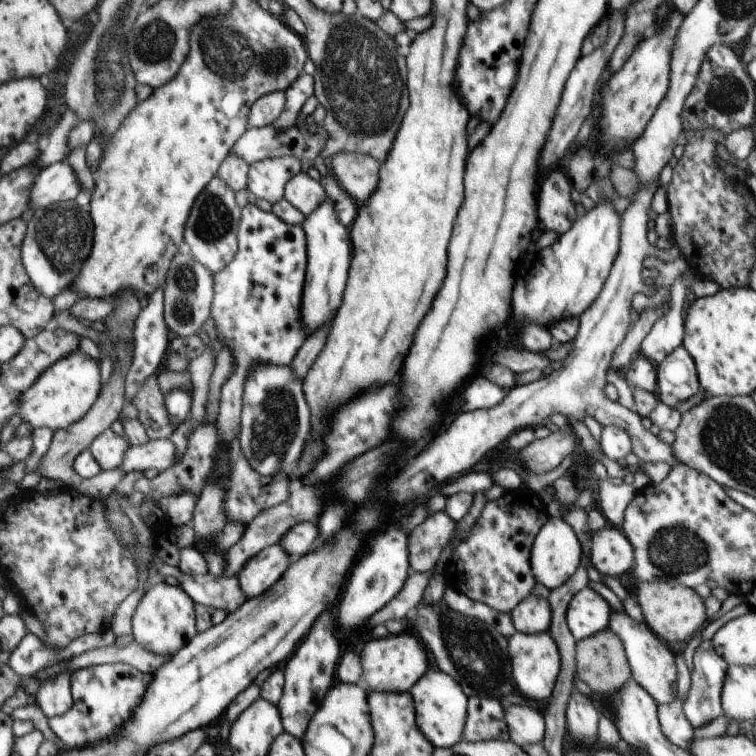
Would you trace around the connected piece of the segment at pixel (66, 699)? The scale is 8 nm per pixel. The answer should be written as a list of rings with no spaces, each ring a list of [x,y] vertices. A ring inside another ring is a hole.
[[[72,671],[58,673],[55,677],[43,680],[45,683],[35,694],[35,702],[47,718],[66,714],[73,707],[70,677]]]

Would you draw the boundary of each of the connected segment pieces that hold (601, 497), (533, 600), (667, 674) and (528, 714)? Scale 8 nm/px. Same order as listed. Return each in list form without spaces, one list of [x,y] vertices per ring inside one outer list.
[[[611,479],[598,481],[598,508],[603,512],[609,524],[615,526],[622,526],[625,517],[625,510],[631,500],[634,500],[635,494],[638,489],[631,484],[622,483],[620,485],[613,484]]]
[[[532,594],[514,607],[510,616],[516,630],[527,635],[548,631],[552,622],[550,603],[545,598]]]
[[[613,610],[610,615],[609,628],[618,635],[625,646],[632,678],[652,696],[658,705],[676,700],[677,654],[662,639],[659,639],[645,622],[637,623],[625,610],[620,612]]]
[[[507,702],[503,704],[510,740],[521,747],[541,744],[546,734],[543,714],[521,705],[512,705]]]

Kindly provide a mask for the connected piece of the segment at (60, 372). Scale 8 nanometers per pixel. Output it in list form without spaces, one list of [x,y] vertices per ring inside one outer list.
[[[80,350],[56,361],[47,368],[20,398],[17,414],[34,428],[46,426],[50,430],[68,428],[77,423],[96,402],[101,391],[100,362],[86,357]]]

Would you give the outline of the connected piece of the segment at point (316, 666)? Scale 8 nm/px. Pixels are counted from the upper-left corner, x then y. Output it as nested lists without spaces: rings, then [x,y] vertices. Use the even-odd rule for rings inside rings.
[[[324,612],[310,630],[310,634],[306,636],[306,640],[298,646],[294,656],[284,666],[286,686],[276,705],[284,730],[297,739],[301,740],[305,735],[309,722],[322,704],[326,693],[336,684],[336,675],[339,672],[338,658],[340,658],[340,644],[334,636],[334,620],[330,612]]]

